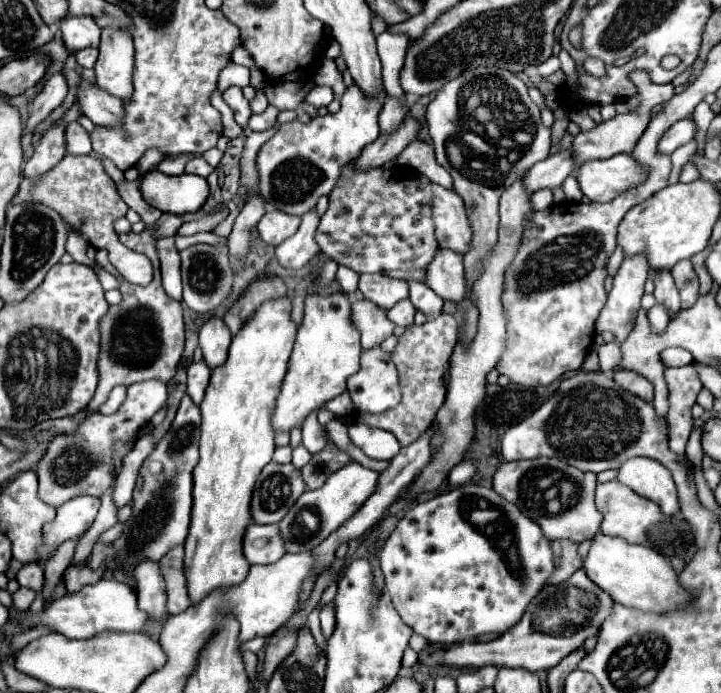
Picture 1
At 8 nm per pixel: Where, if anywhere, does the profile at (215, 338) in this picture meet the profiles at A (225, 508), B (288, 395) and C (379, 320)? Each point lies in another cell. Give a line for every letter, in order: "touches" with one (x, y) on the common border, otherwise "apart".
A: touches (227, 356)
B: apart
C: apart

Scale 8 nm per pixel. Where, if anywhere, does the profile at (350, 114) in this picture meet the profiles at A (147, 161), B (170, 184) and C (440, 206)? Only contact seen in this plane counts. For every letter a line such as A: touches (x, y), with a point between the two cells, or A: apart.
A: apart
B: apart
C: apart

